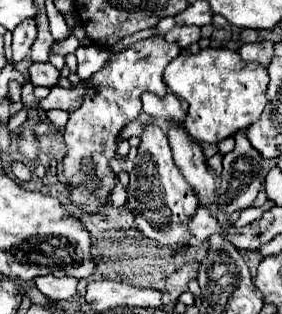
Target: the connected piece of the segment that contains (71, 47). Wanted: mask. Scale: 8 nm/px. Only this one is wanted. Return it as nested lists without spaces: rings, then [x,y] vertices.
[[[67,37],[67,39],[63,39],[63,41],[55,41],[55,43],[51,45],[51,53],[59,53],[59,55],[65,57],[65,55],[73,53],[77,47],[79,47],[77,37]]]

